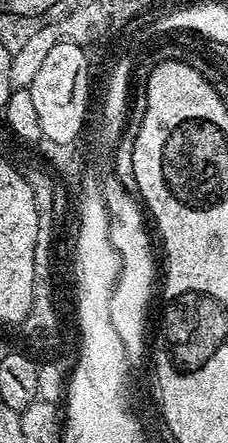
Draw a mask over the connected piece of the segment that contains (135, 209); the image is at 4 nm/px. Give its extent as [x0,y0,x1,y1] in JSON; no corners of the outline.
[105,177,156,365]

